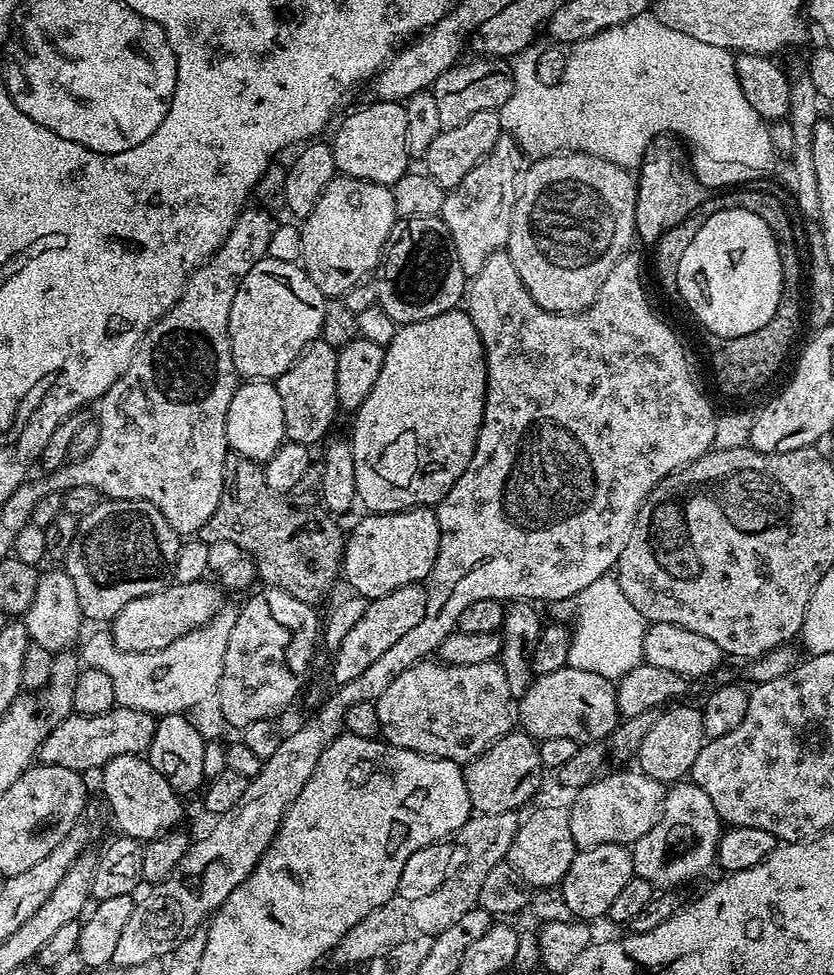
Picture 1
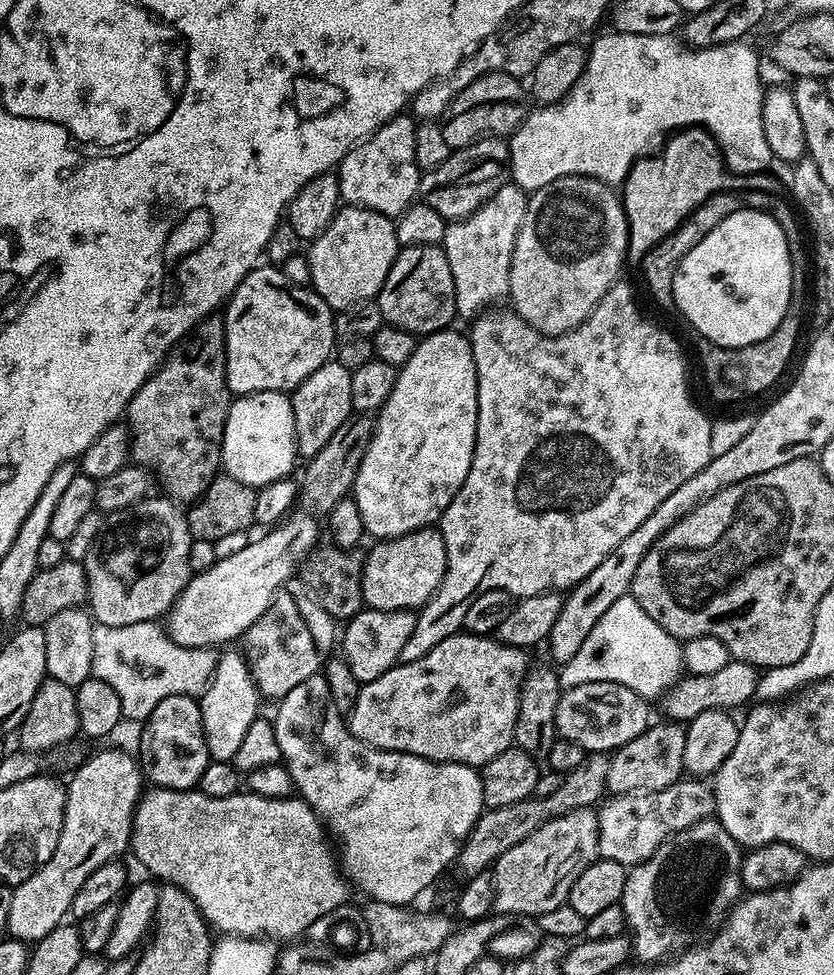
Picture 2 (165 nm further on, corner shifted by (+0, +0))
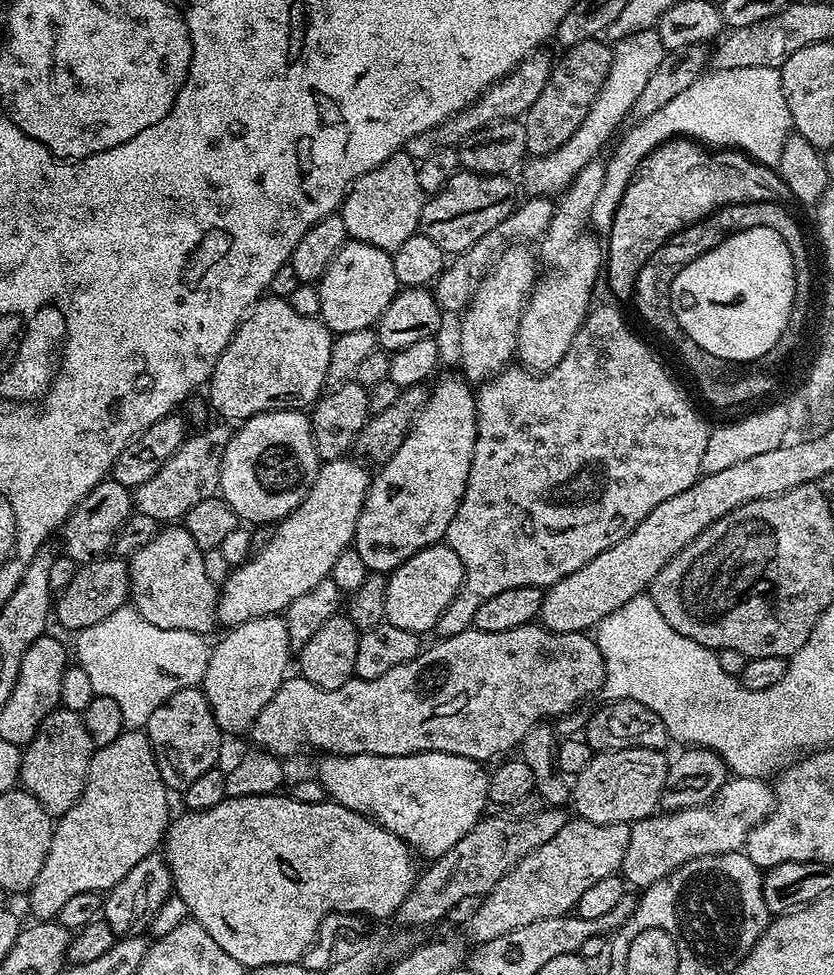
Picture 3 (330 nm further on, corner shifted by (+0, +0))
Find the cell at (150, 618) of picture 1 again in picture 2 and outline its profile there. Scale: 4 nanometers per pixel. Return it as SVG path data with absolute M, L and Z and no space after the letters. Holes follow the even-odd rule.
M296 510L283 522L269 527L268 532L261 540L253 539L245 548L238 550L238 554L230 554L230 558L216 560L214 566L205 572L197 572L189 580L188 585L180 591L180 597L172 603L172 609L166 613L166 631L168 636L178 642L180 646L187 648L211 648L216 644L228 644L232 639L243 637L262 614L270 606L270 602L276 597L277 592L286 581L297 575L298 569L311 557L317 547L322 528L316 525L317 517L307 514L305 511Z

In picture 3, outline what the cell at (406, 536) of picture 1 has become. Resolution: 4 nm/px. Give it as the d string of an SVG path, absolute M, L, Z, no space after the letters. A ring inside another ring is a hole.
M446 542L432 544L429 548L418 550L414 558L406 558L402 566L387 573L384 620L398 626L398 630L417 634L431 633L438 618L442 618L450 602L454 602L463 587L462 558L458 558L458 554L454 554L454 550Z

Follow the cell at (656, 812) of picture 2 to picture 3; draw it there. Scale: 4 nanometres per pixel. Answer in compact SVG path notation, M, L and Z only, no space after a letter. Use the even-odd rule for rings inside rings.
M733 775L720 787L716 797L706 804L699 804L693 808L664 810L631 825L630 842L626 846L624 860L620 863L620 872L631 887L633 884L636 890L643 890L649 888L654 882L666 878L671 872L678 870L678 866L694 858L739 852L748 841L750 830L754 830L754 826L758 826L772 813L773 803L774 788L767 779L759 776Z

